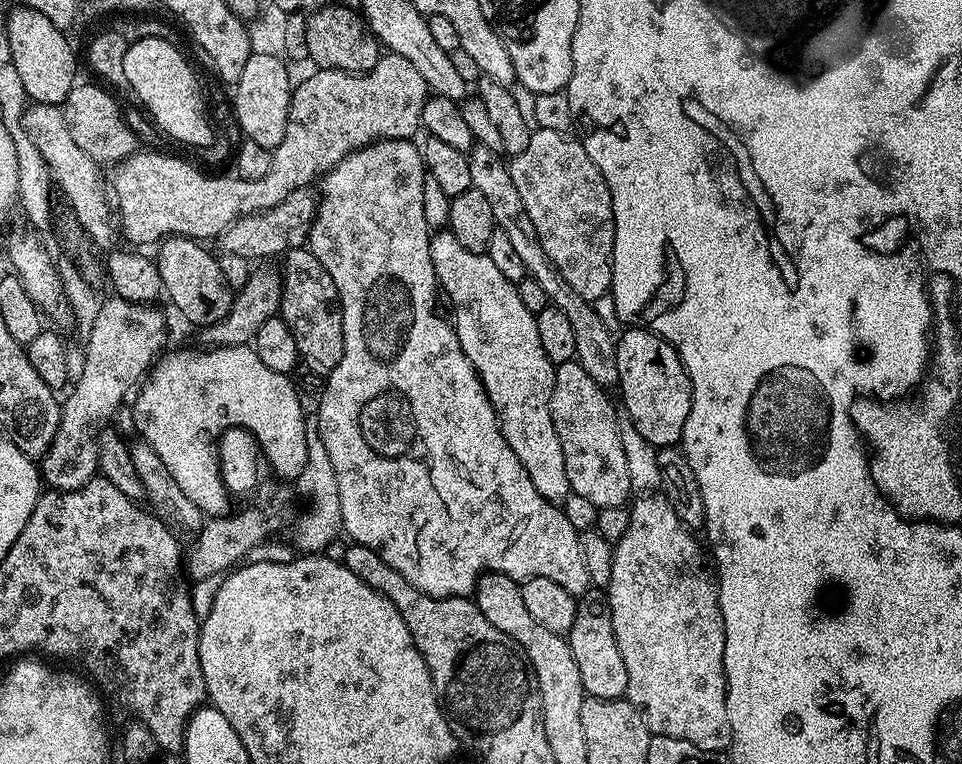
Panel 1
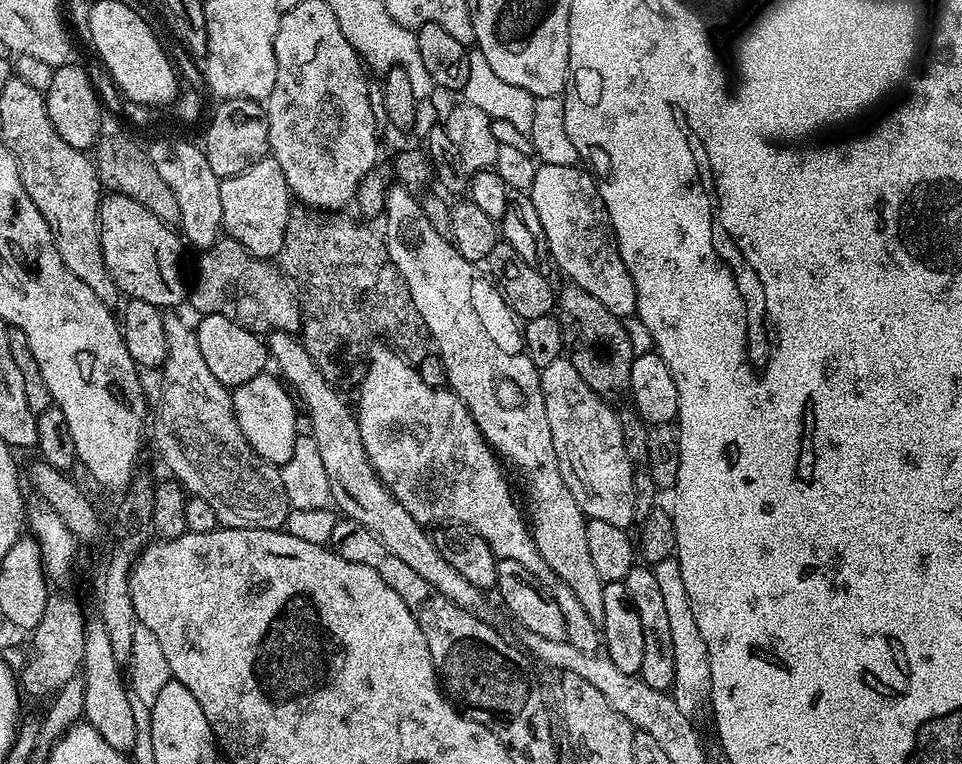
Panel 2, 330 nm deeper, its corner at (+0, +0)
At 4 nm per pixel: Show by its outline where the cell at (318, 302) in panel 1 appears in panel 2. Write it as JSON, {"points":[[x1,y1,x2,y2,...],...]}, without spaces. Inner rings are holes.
{"points":[[227,238,217,239,199,256,196,281,190,284,190,304,192,300,197,313,222,314,222,318,230,318,243,328,299,333,300,301,293,285,275,263,251,256,237,240]]}

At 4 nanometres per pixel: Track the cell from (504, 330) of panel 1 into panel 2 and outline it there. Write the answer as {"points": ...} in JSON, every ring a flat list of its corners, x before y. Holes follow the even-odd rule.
{"points":[[403,186,395,187,387,189,382,213,384,245,393,266,410,290,414,306,418,306,418,314,422,314,422,322,426,322,431,343,440,361,446,366,448,388,467,406,478,430,488,441,488,447,505,465,513,464,516,467,516,472,524,483,524,496,528,499,526,512,530,517,530,531,542,558,546,558,546,564,554,570,556,577,566,582,570,590,574,590,574,598,582,602,586,614,590,614,590,622,599,626,602,622,602,590,605,583,602,578,598,578,598,573,594,571,594,561,590,559,590,550,586,543,586,526,589,519,578,506,578,502,574,502,574,494,570,494,562,478,562,470,558,470,558,454,554,454,554,438,550,438,550,422,546,422,540,373,534,362,530,362,530,358,524,353,521,321,510,310,499,288,482,271,481,265,462,258,449,237,432,225,431,218,416,201,419,199,413,193,407,192]]}

